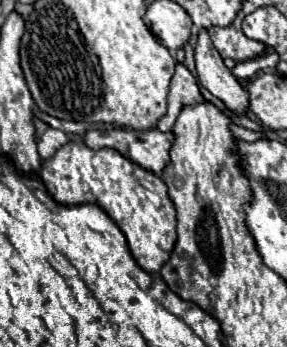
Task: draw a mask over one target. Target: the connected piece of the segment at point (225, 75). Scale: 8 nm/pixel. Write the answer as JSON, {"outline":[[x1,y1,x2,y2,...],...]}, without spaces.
{"outline":[[200,30,198,34,196,70,200,84,220,98,236,116,244,116,250,110,250,100,246,100,246,86,224,66,224,60,214,48,206,30]]}

